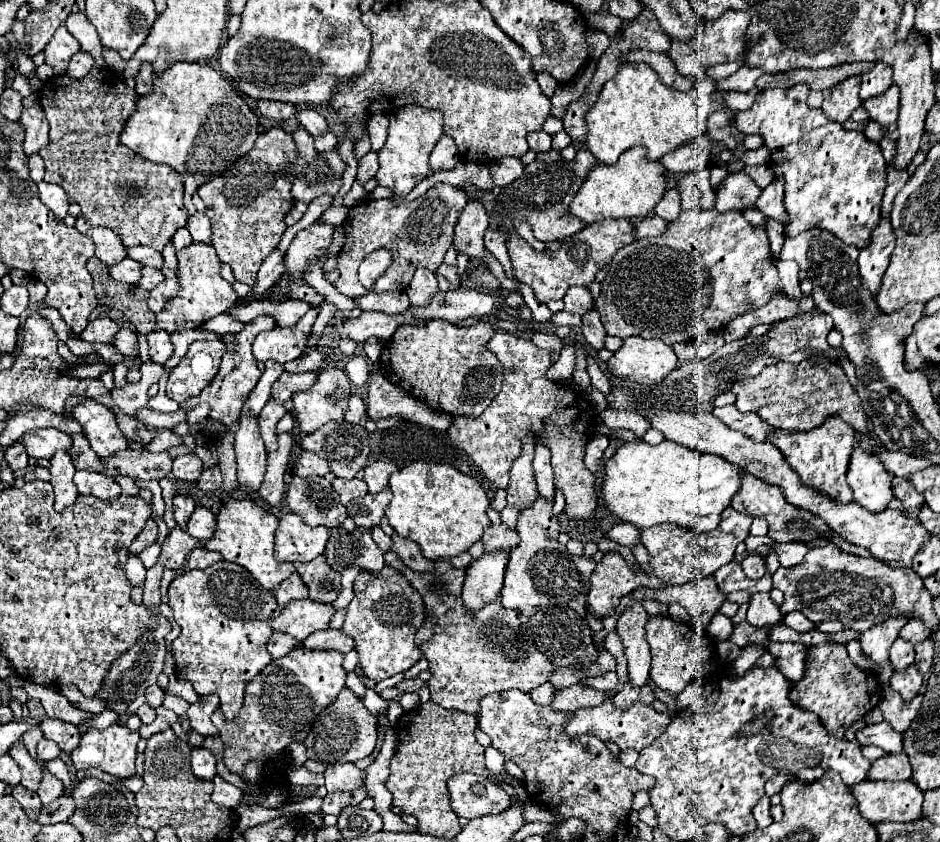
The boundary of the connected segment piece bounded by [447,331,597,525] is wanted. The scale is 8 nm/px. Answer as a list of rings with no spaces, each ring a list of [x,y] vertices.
[[[495,331],[487,347],[503,365],[503,389],[479,417],[453,419],[447,429],[449,439],[463,449],[475,465],[481,467],[485,477],[501,489],[507,489],[509,485],[509,471],[521,453],[523,437],[533,437],[537,445],[547,445],[555,471],[555,489],[565,495],[565,515],[593,525],[597,511],[595,475],[583,465],[585,447],[589,437],[595,433],[597,417],[589,397],[575,383],[547,379],[545,373],[553,365],[551,351],[535,347],[525,337]]]

